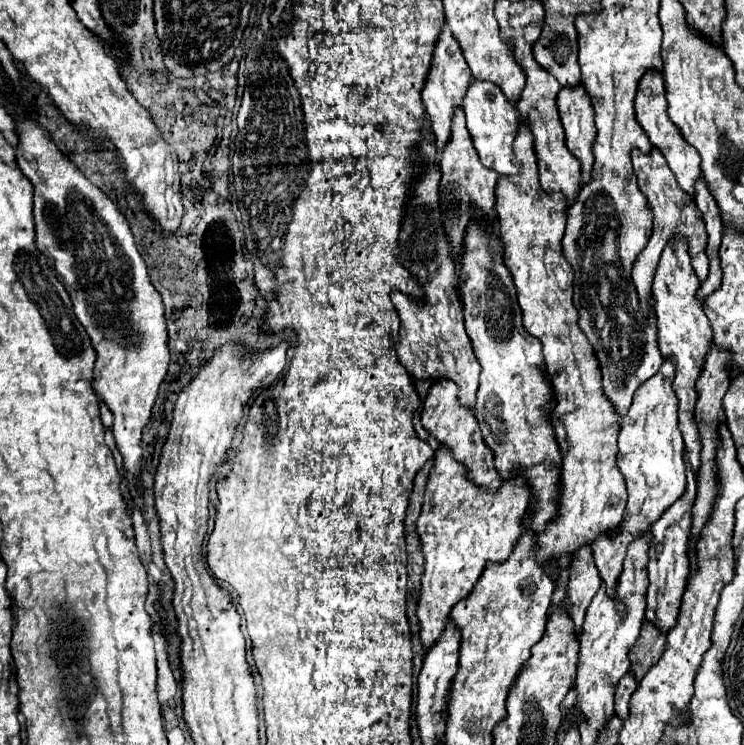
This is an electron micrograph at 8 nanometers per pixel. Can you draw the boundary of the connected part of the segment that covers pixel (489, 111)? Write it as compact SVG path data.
M472 80L468 86L468 92L464 96L464 112L468 122L468 132L474 140L474 148L486 168L494 168L500 176L512 176L518 174L522 164L514 156L514 136L520 128L520 114L514 108L514 104L508 102L508 98L502 94L502 90L490 82Z

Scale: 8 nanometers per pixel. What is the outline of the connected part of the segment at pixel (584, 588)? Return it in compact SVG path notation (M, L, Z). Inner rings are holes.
M582 548L570 564L570 582L568 582L568 592L566 592L566 612L574 622L574 630L578 638L582 634L586 608L592 602L594 594L598 592L600 584L602 580L594 566L592 550Z

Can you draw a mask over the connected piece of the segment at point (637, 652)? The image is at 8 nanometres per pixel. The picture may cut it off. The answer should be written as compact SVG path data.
M646 620L636 646L630 650L632 662L630 670L636 676L636 680L640 680L642 674L650 670L650 666L654 666L654 662L662 656L662 648L664 648L664 634Z

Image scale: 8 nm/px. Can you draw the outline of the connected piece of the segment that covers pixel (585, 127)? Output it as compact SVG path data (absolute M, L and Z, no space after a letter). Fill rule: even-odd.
M582 84L570 88L562 86L556 98L556 106L566 130L566 146L582 164L582 184L584 184L590 180L590 170L594 162L592 142L596 134L590 94L582 90Z

